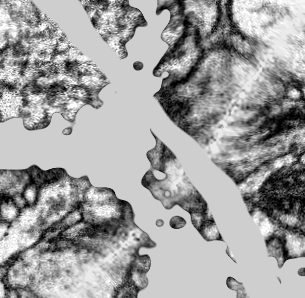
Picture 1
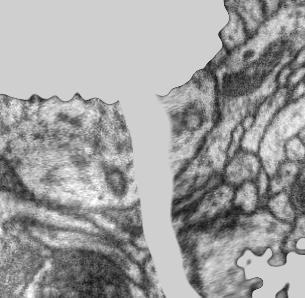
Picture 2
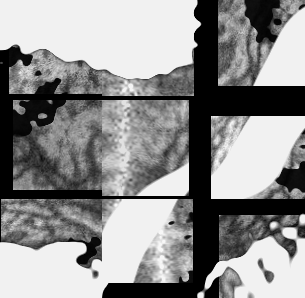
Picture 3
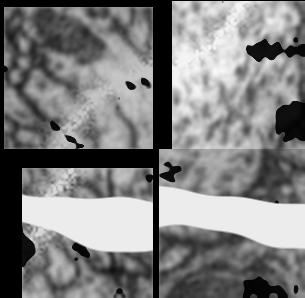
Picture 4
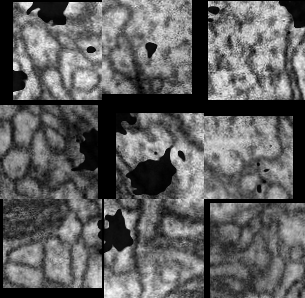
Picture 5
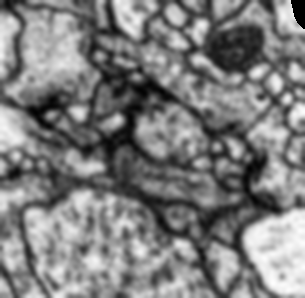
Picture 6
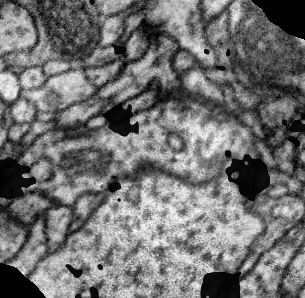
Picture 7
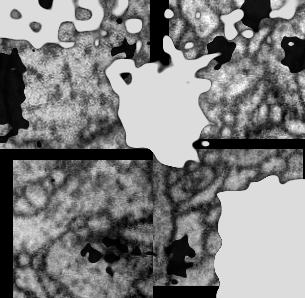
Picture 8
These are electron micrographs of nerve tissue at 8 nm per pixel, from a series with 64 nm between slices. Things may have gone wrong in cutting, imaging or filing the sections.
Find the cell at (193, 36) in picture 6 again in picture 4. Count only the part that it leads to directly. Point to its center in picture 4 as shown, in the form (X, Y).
(61, 270)

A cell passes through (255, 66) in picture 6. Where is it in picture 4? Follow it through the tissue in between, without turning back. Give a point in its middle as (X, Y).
(29, 139)

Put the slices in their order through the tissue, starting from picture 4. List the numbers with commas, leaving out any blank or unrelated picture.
4, 2, 3, 7, 5, 8, 1, 6

